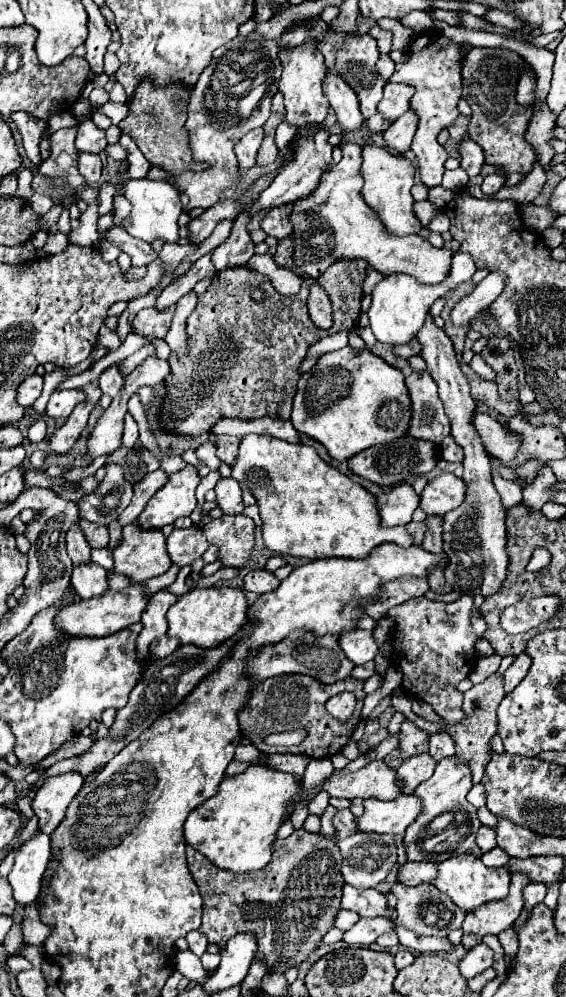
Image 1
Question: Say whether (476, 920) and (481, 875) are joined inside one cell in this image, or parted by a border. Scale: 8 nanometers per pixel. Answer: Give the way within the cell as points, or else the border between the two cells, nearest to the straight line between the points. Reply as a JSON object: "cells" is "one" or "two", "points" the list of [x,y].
{"cells":"two","points":[[467,913],[476,910],[476,908],[484,904],[504,900],[509,894],[512,873]]}

